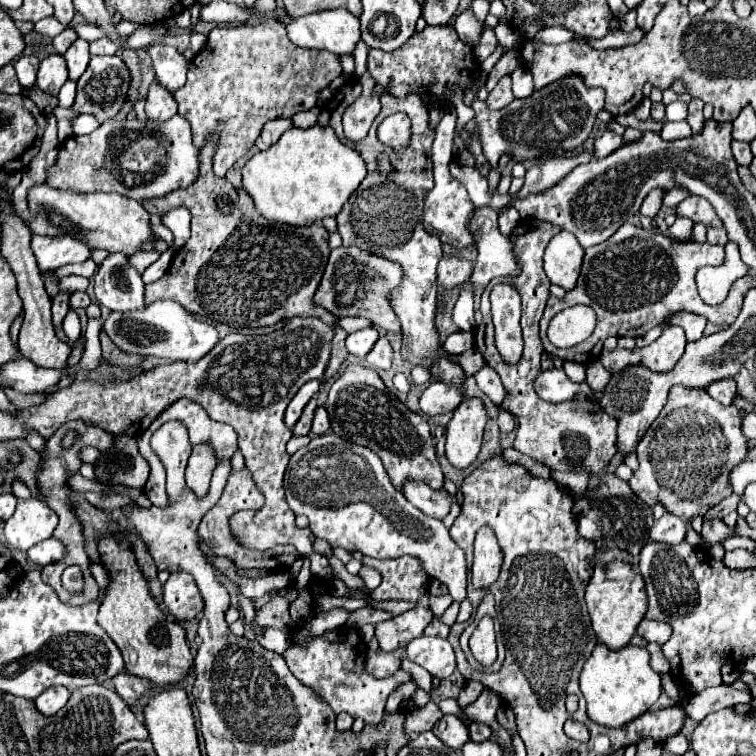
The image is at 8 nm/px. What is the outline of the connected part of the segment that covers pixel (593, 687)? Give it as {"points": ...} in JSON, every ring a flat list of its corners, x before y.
{"points":[[597,645,583,665,579,685,587,701,589,719,605,727,623,727,623,723,647,713,661,695,659,673,651,669,649,653,633,645,625,645,617,651,611,651,607,645]]}

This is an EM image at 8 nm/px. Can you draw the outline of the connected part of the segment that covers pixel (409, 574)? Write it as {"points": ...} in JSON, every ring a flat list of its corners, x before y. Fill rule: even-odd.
{"points":[[403,555,399,559,363,557,363,565,373,567,383,575,381,585,371,591,371,599,375,601,405,599,417,603,423,595,427,595,429,579,427,575,423,575,419,559,411,559,411,555]]}

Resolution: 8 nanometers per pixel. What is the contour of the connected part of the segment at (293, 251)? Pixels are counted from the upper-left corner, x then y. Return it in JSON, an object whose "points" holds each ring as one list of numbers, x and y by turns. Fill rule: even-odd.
{"points":[[209,137,207,145,199,151,199,177,195,183,191,183,185,189,177,189,167,193,165,197,155,197,143,201,143,207,151,215,165,217,173,207,185,207,191,211,191,239,183,249,179,249,171,261,169,271,157,279,155,283,149,283,145,287,145,303,151,305,157,299,171,299,181,303,189,313,199,315,203,319,209,319,213,323,225,323,229,327,267,327,275,325,283,319,293,317,319,317,325,323,333,325,333,339,331,339,331,359,327,363,325,377,321,383,325,383,329,377,337,375,348,357,345,351,345,339,347,333,341,327,335,327,337,321,333,321,333,313,327,313,323,307,315,305,313,295,319,287,323,269,327,265,329,257,329,233,321,225,311,227,291,227,283,223,271,223,265,217,261,217,255,207,253,199,243,189,235,189,229,181,217,177,211,169,211,155,215,151,215,139]]}

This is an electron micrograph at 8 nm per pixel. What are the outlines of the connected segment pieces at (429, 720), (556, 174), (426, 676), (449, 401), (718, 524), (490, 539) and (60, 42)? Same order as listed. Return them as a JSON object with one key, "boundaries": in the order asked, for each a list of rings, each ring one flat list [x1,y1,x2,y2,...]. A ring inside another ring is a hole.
{"boundaries":[[[429,701,425,707,417,707,413,711,407,713,407,719,403,723,405,735,411,737,411,733,421,733,421,731,429,731,433,729,433,725,443,717,443,713,439,711,439,707]],[[579,153,577,157,561,157,561,159,551,159,545,165,535,165,525,173,525,183,521,187,521,191,517,195,513,195,513,199,521,199,527,195,537,195,543,191,549,191,555,183,559,183,573,167,577,167,579,163,587,163,589,161,589,153]],[[404,658,401,661,401,668,411,673,413,681,419,685,419,688,428,693,432,691,432,675,428,671,424,670,421,666,409,661,407,658]],[[433,381,423,391,423,395,419,399,419,405,421,405,421,411,431,417,431,415,441,415,441,413,455,411,461,401,463,401,463,397,461,397,459,389,455,389,453,385,447,385,447,383]],[[711,519,711,521,703,521,703,529,701,535,707,543,719,543,725,537,731,537,731,529,725,527,725,523,721,519]],[[481,527,475,537,475,559,471,567,471,583,475,589,489,589,491,583,499,577,503,565,503,553,495,539,491,527]],[[65,29,63,33,59,33,59,35,53,39,53,47,57,49,59,55,63,55,75,39,77,39,77,33,75,33,73,29]]]}

